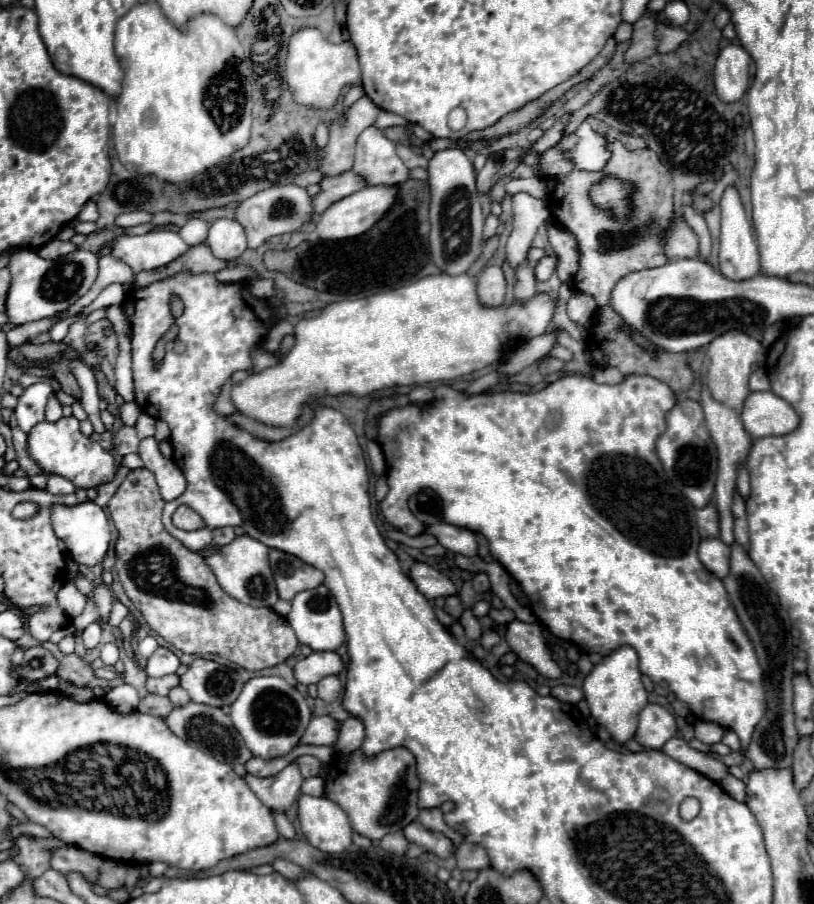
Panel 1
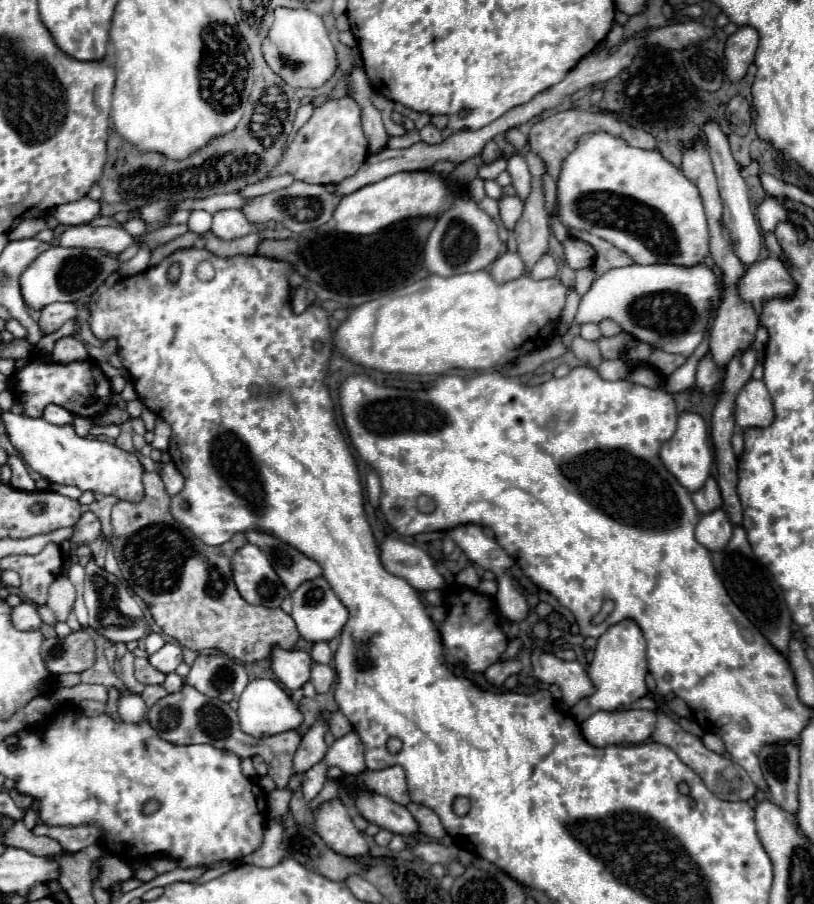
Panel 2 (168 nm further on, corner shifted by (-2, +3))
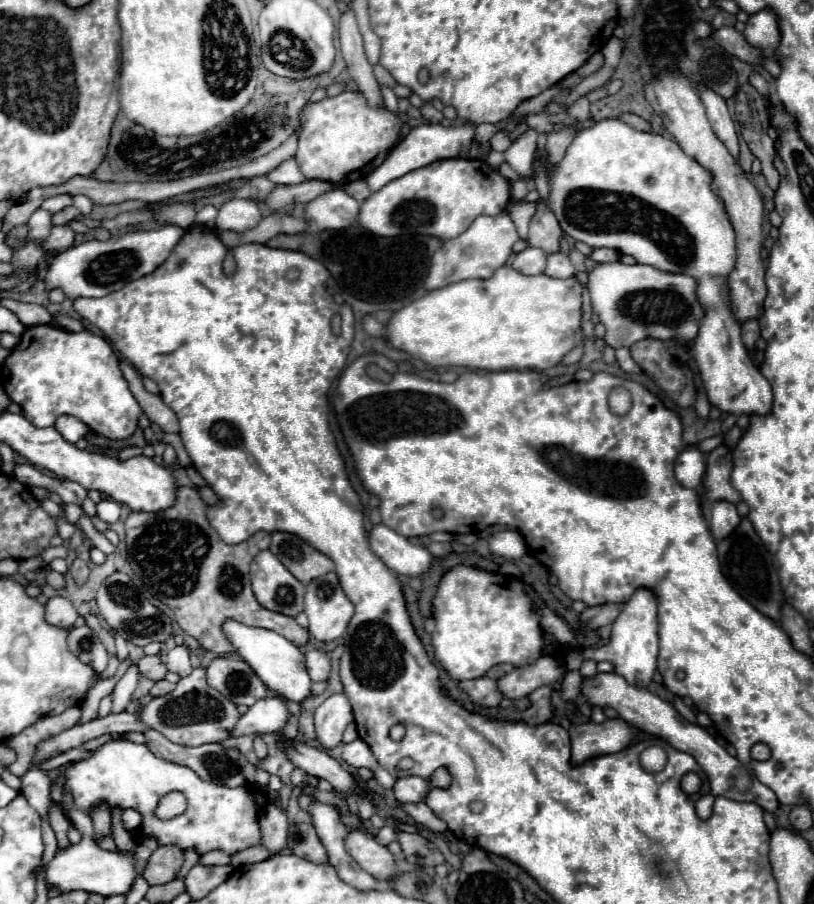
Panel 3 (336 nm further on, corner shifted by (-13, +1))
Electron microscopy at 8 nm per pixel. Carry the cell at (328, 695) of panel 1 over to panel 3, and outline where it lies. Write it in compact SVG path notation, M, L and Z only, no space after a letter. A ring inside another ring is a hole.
M321 650L305 652L305 666L307 666L307 672L313 682L327 680L331 674L331 662L325 656L325 652L321 652Z

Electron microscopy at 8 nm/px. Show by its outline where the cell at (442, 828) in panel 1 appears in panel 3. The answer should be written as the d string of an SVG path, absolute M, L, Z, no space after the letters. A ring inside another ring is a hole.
M425 802L403 804L401 808L403 808L403 812L405 812L407 816L411 816L419 826L425 826L425 828L429 828L429 830L433 830L433 832L445 832L445 830L447 830L447 824L445 824L441 818L437 818Z

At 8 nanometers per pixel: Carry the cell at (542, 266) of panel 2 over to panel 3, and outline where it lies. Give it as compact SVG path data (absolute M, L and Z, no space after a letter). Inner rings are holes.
M555 252L555 254L547 256L545 274L553 276L553 278L571 278L571 276L575 276L575 268L573 268L573 264L569 262L569 258L565 254Z

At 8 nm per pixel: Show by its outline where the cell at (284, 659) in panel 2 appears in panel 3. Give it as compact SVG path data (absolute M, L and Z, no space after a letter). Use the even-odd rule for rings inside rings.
M225 620L221 630L223 630L225 638L233 644L239 658L243 658L255 670L255 674L259 674L259 678L263 678L263 684L271 692L275 692L279 698L291 700L291 702L303 702L311 694L311 678L303 664L303 652L293 642L289 642L287 638L283 638L277 632L245 626L237 620Z

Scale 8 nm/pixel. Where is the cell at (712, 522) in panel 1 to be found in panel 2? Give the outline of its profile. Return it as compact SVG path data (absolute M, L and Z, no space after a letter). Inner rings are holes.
M710 478L702 490L692 494L692 500L696 504L696 508L704 514L704 512L714 512L716 508L722 506L722 498L720 498L720 490L714 478Z

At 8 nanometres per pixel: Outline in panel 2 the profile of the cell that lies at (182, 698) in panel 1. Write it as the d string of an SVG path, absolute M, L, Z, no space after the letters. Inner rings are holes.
M174 672L166 676L164 688L166 688L166 692L168 692L168 694L172 694L172 692L178 692L182 686L184 686L184 678L182 678L182 676L178 676L178 674L174 674Z

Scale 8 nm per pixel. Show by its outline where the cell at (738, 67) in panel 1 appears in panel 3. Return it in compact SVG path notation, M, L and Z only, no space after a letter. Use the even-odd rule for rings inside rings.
M765 8L751 14L745 24L743 34L751 46L757 46L763 50L763 56L773 56L781 40L781 30L779 30L775 12Z

